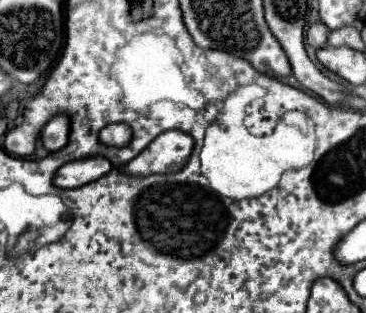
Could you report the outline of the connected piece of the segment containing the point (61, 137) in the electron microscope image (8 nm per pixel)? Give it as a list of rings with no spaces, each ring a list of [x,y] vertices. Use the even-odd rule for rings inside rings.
[[[59,114],[55,116],[41,132],[41,140],[43,140],[43,146],[49,150],[49,152],[55,152],[55,150],[61,150],[65,144],[67,144],[67,136],[69,136],[69,120],[67,116]]]

